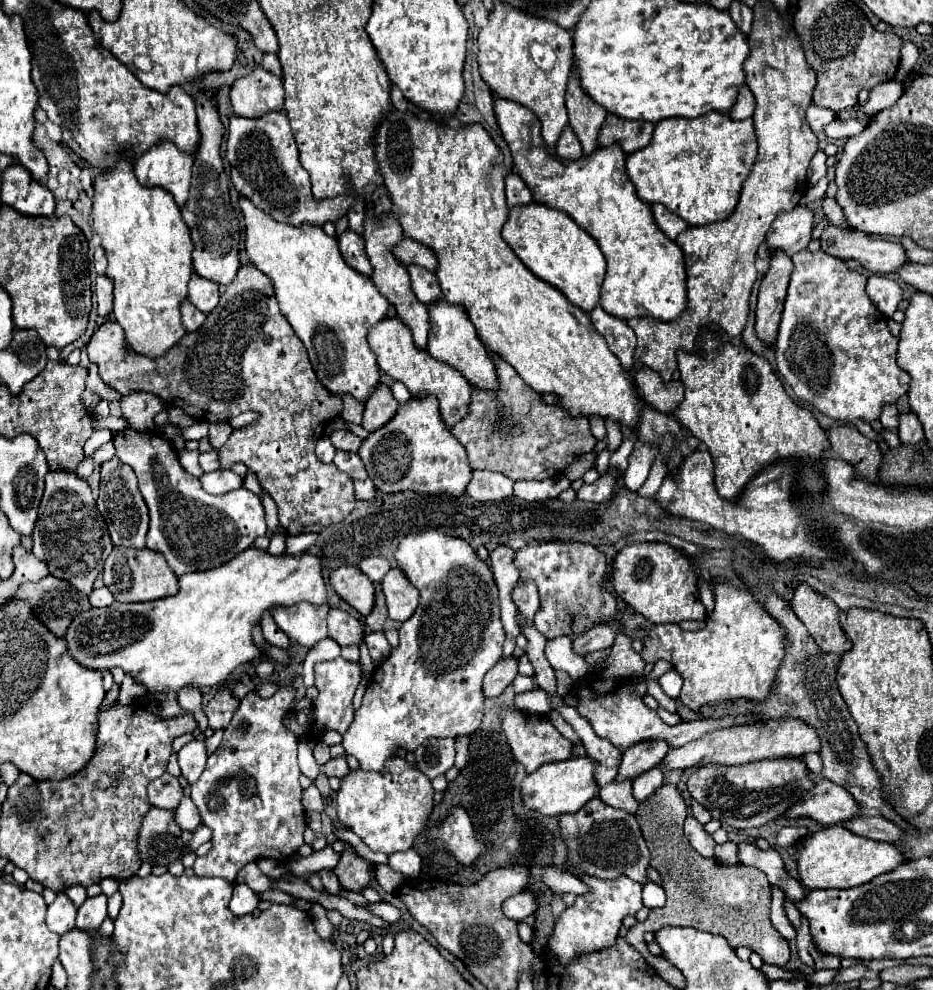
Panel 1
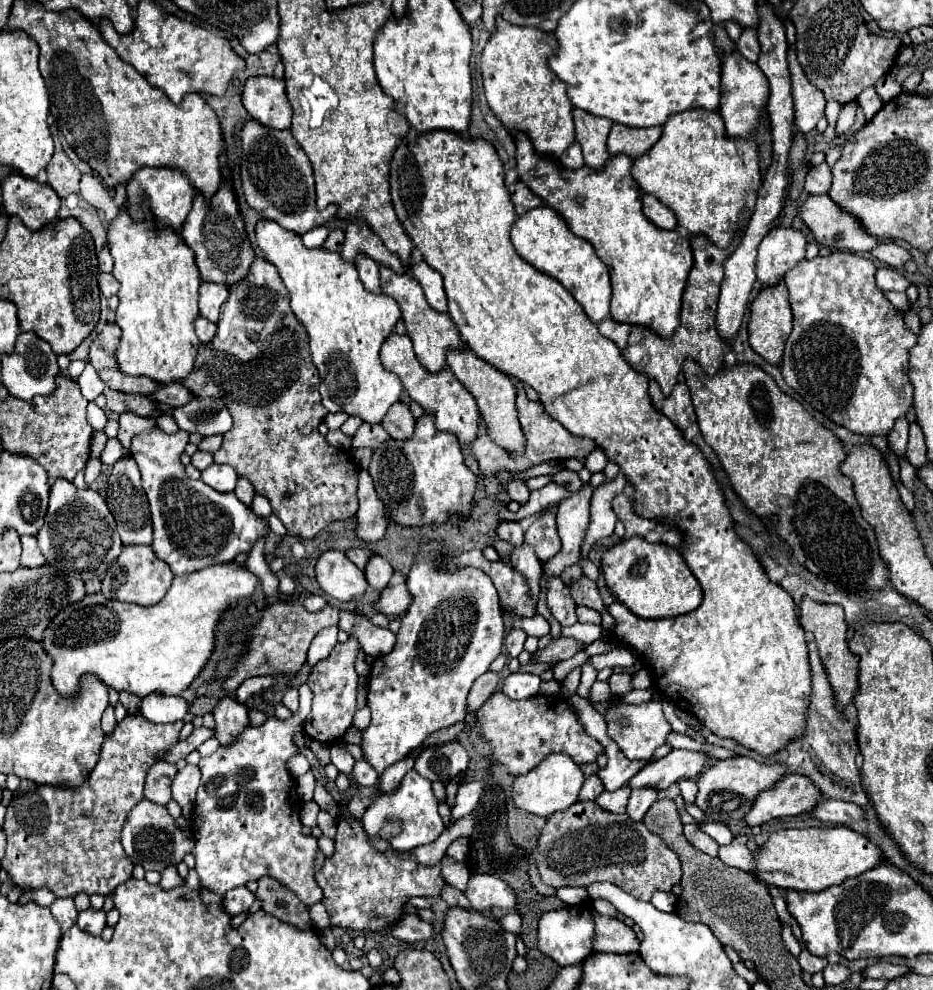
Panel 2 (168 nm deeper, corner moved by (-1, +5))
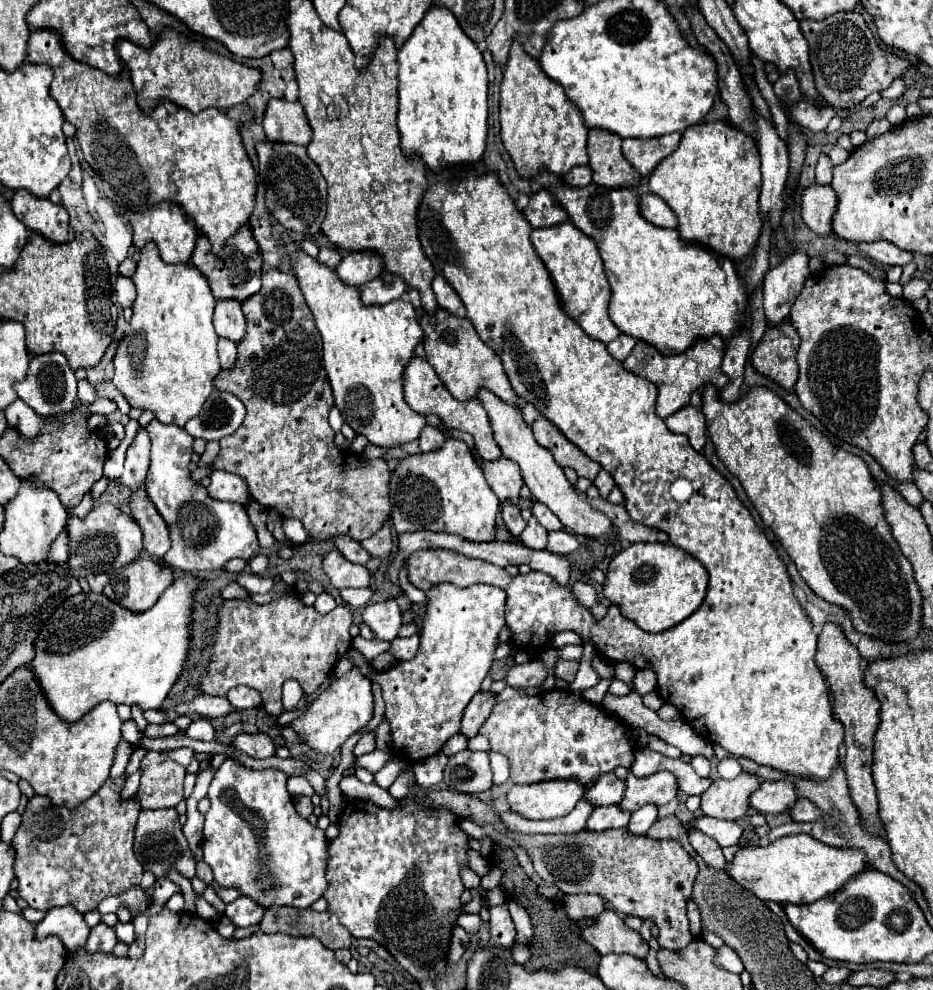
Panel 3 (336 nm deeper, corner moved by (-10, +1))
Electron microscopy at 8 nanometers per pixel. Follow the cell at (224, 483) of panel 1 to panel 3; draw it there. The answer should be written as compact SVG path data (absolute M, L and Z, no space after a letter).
M214 470L210 476L210 486L208 486L208 494L212 498L218 498L222 501L238 502L246 505L249 501L248 486L244 482L242 476L230 474L230 472L220 472Z

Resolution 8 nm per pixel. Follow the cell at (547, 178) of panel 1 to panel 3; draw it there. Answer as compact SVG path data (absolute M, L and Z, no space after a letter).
M542 172L534 180L556 198L556 202L568 212L568 218L574 222L574 226L586 236L594 238L598 244L612 288L610 318L620 332L644 342L652 342L652 346L656 346L662 354L676 354L686 350L698 336L706 338L718 334L726 340L730 338L732 330L738 328L746 310L748 294L736 274L734 262L730 258L722 258L720 264L720 256L716 252L708 252L700 244L682 240L674 230L658 228L646 222L640 214L640 194L636 188L604 188L598 184L572 188L550 172Z

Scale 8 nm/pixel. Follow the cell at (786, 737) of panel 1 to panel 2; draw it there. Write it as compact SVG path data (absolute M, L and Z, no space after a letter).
M671 750L665 758L653 760L647 766L643 766L631 780L629 788L657 788L667 790L671 784L675 784L679 778L691 778L695 780L701 772L701 768L707 762L705 752L691 752L691 750Z

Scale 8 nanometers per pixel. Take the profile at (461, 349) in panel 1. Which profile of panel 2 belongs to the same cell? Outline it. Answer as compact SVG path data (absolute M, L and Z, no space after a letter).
M449 350L447 366L463 382L463 386L475 396L479 412L481 412L481 420L485 422L485 428L487 428L489 436L501 448L505 448L507 454L511 454L511 456L523 454L525 452L525 434L523 434L523 430L519 426L519 420L517 420L517 408L515 408L517 390L515 390L515 382L509 376L505 376L503 372L499 372L497 368L489 366L485 360L481 360L471 350Z

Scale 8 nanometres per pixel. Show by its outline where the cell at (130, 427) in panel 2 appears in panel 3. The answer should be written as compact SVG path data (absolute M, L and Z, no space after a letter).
M140 428L132 444L128 446L124 474L120 476L120 482L126 486L138 486L146 478L148 462L150 462L150 438L148 438L148 432Z

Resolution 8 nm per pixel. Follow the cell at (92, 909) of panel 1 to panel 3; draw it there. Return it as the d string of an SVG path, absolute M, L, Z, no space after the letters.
M100 922L90 930L90 936L88 936L88 942L84 948L90 952L112 952L116 942L118 942L116 932L110 926Z

